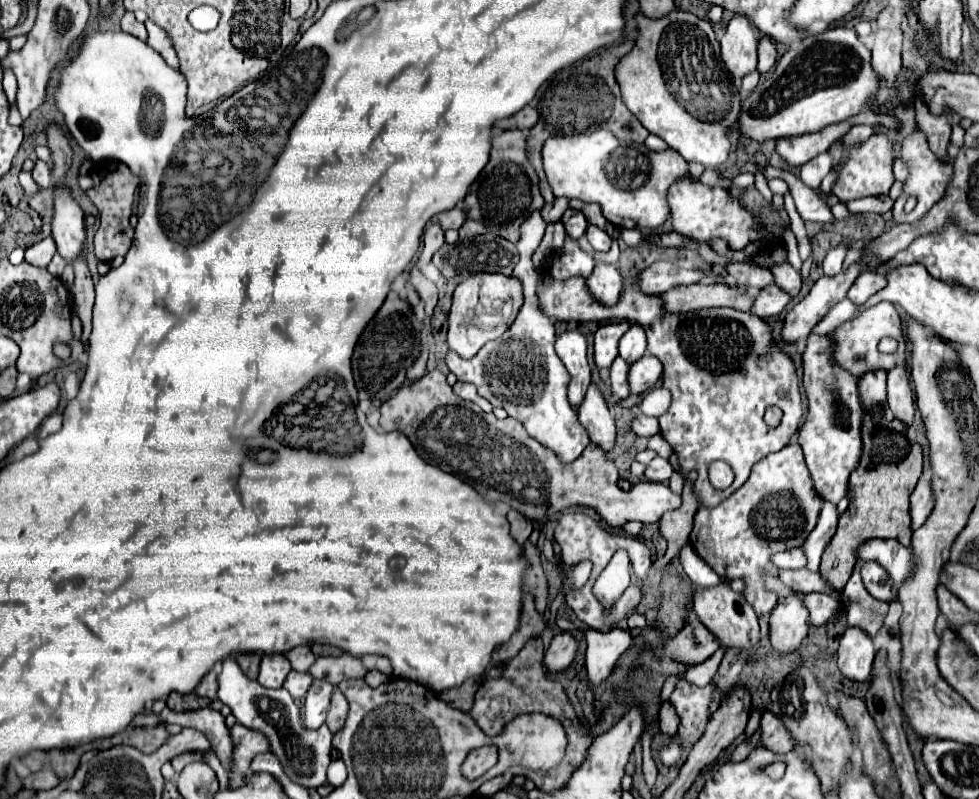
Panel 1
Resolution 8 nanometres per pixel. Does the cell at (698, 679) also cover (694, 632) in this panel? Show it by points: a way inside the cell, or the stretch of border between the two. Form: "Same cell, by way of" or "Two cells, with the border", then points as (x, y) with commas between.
Two cells, with the border (687, 666), (693, 666), (702, 663), (703, 661), (705, 661), (705, 659), (712, 657), (713, 653), (715, 653), (715, 651), (720, 646)

